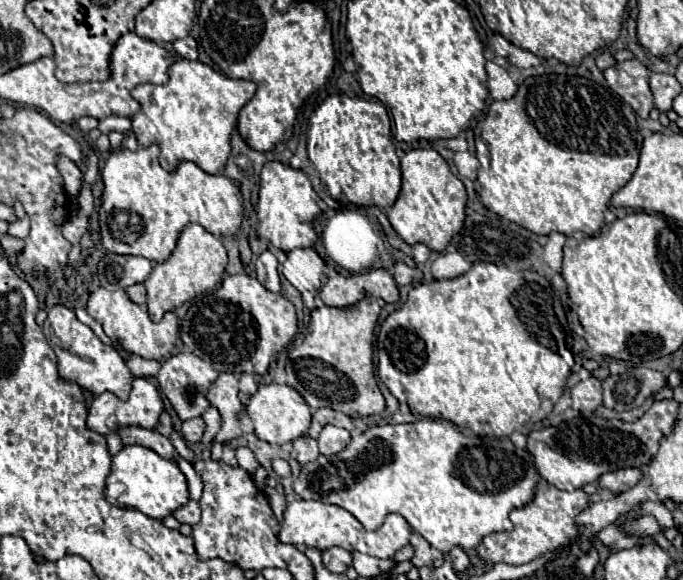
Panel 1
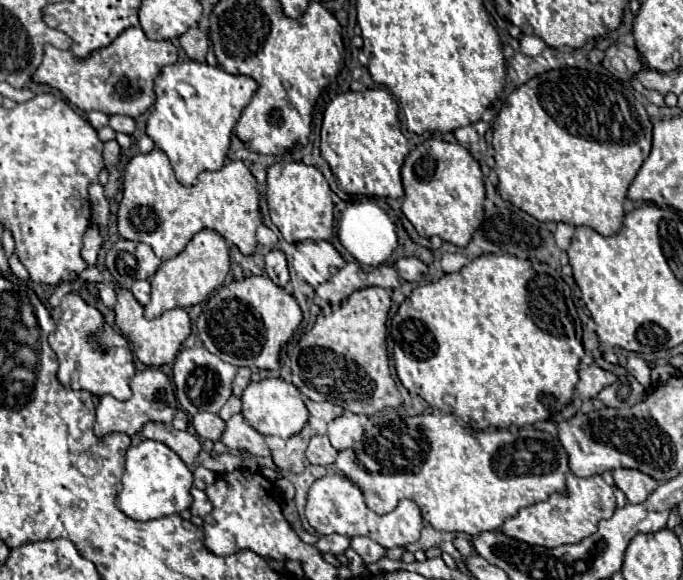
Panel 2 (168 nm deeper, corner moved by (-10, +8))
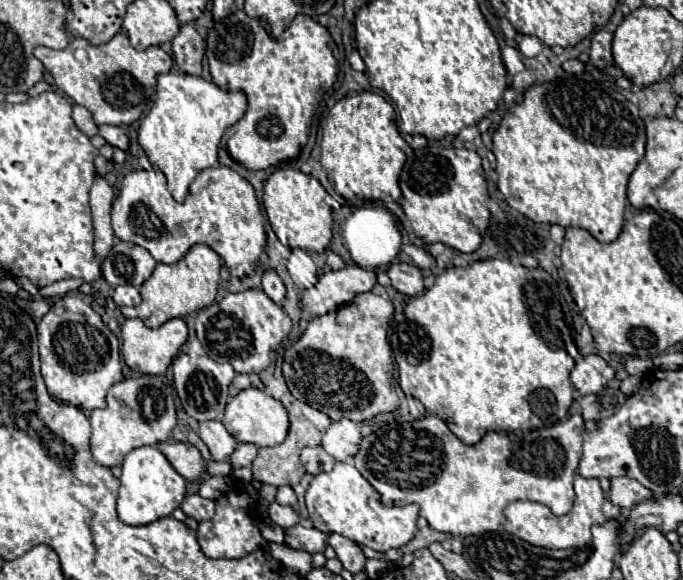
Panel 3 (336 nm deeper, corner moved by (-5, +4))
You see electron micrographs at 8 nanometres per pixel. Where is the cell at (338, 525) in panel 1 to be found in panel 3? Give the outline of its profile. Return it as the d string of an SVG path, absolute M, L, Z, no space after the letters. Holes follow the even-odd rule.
M337 462L331 472L317 474L305 494L309 518L321 532L337 532L353 542L365 544L375 552L387 552L389 548L405 546L417 532L419 506L385 506L375 494L375 488L359 474L349 462Z

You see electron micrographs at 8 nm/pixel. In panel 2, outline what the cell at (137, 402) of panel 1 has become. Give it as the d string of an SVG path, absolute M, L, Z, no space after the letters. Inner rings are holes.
M156 368L136 372L134 378L130 380L130 388L132 388L130 400L120 402L110 394L100 398L100 404L96 406L96 420L94 420L94 432L98 436L104 436L108 432L124 432L128 436L134 436L150 420L172 422L178 404L176 404L176 396L174 396L174 386L164 372L160 372Z

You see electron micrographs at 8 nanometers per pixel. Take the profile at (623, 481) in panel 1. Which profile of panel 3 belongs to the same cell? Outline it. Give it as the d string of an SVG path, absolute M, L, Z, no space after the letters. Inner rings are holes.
M613 478L611 480L609 500L623 510L629 510L635 504L639 504L651 496L653 496L653 492L633 478Z

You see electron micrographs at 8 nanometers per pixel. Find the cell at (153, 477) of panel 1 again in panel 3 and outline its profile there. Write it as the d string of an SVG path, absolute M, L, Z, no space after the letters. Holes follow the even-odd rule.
M141 446L131 450L125 456L123 474L119 480L121 480L121 488L117 498L117 514L119 520L129 526L143 526L169 516L175 508L181 506L187 492L185 478L175 472L175 468L159 452L157 446Z

